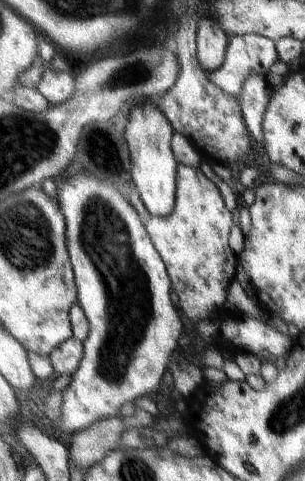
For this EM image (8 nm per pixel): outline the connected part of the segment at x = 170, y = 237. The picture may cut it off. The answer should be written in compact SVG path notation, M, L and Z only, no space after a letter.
M179 164L176 179L175 207L171 215L159 217L146 213L142 223L165 265L171 287L179 297L179 310L192 322L203 321L225 308L227 289L237 273L238 255L229 247L231 227L236 222L236 214L227 210L221 191L199 168Z

